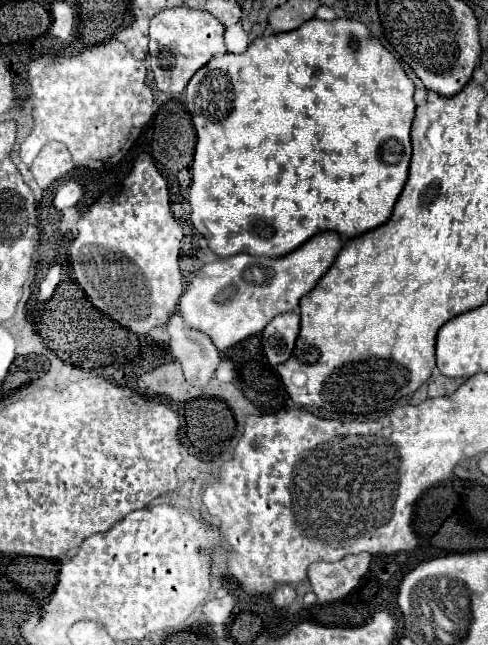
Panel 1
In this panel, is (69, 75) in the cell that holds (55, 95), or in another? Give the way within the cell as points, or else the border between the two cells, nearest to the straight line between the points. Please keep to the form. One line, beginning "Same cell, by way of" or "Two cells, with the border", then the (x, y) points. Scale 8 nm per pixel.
Same cell, by way of (59, 85)

